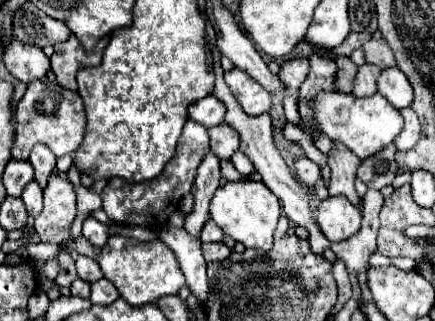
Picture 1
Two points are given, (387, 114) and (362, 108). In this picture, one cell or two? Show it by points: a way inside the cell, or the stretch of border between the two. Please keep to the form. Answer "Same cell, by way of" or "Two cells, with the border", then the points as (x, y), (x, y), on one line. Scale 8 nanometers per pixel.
Same cell, by way of (375, 108)

